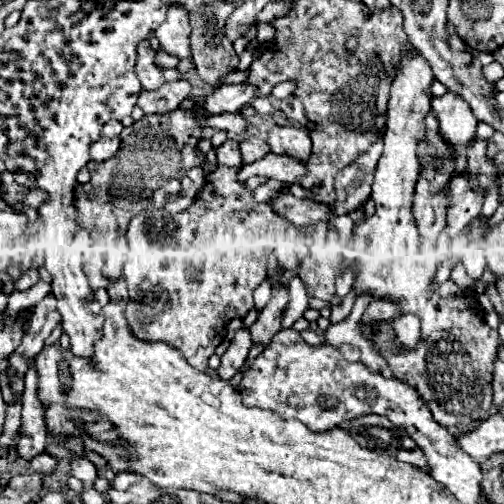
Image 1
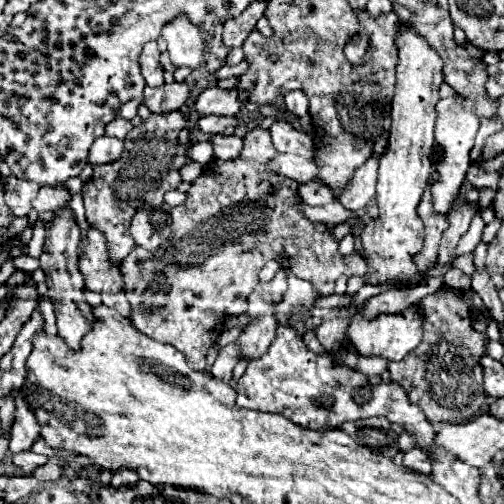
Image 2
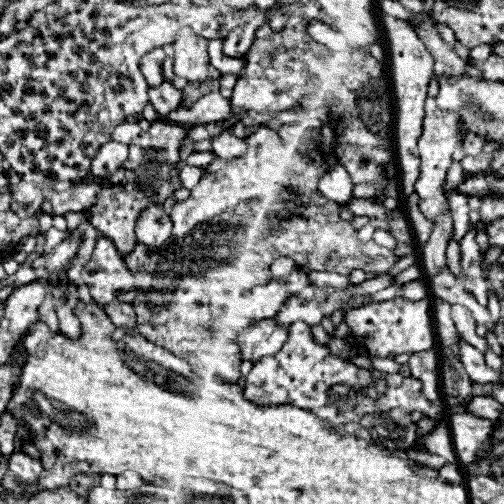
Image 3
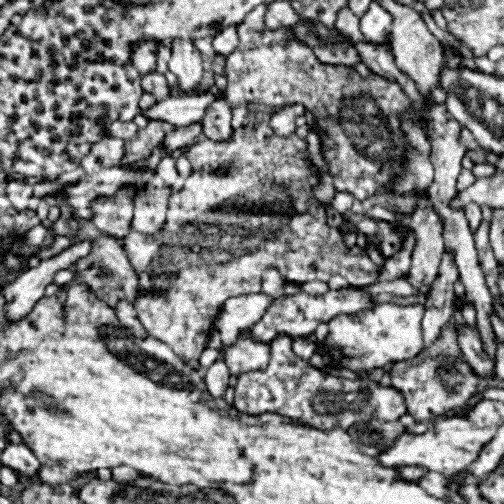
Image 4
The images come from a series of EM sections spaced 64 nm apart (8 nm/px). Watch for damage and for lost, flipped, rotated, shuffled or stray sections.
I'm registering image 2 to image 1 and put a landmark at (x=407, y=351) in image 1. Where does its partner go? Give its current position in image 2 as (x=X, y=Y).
(x=403, y=351)

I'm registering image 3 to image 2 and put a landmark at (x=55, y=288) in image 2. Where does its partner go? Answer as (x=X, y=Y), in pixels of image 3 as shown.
(x=57, y=293)

